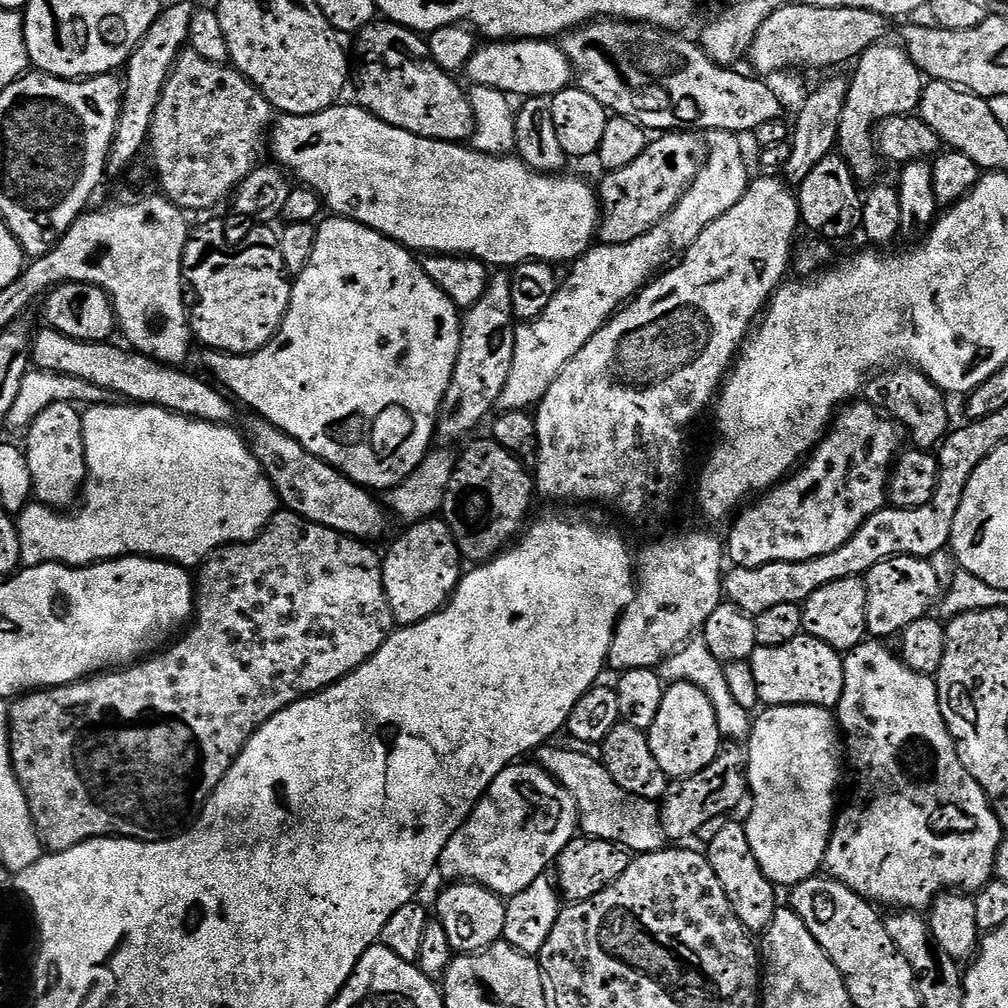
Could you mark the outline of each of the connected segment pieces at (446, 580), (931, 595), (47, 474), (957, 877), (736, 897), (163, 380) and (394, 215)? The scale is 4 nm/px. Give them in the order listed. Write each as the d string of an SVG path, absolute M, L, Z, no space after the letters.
M429 518L427 520L417 520L408 528L392 545L388 548L388 553L383 553L382 582L386 590L388 605L392 611L392 619L397 625L407 626L417 624L426 618L430 618L435 612L441 612L444 605L452 599L452 593L460 584L462 575L462 557L456 539L452 537L452 531L440 518Z
M891 556L889 560L878 562L862 579L866 586L868 636L872 638L899 637L910 622L929 615L942 596L931 559L919 556Z
M53 402L46 406L34 418L32 424L27 425L28 444L26 451L30 462L30 478L32 479L32 494L39 503L53 510L68 510L72 503L77 503L87 478L86 446L84 445L84 417L81 409L76 409L72 402Z
M865 642L859 644L858 647L852 649L851 652L844 656L844 693L840 699L839 704L834 709L834 715L838 721L838 727L842 733L843 743L846 745L846 756L852 759L852 772L856 775L856 793L852 796L852 801L848 805L839 809L838 815L832 825L832 836L828 839L828 849L824 855L824 862L822 865L823 871L827 873L829 877L838 882L842 882L850 890L854 890L854 894L858 894L863 900L871 902L873 905L881 906L880 904L889 904L889 909L892 910L928 910L931 909L932 903L935 902L936 897L942 892L949 890L963 890L968 894L975 894L980 891L981 888L985 888L990 881L993 880L996 874L996 855L1000 849L1000 845L1005 843L1006 832L1001 828L1000 820L996 816L996 813L992 810L992 805L988 799L987 794L982 790L982 786L978 786L978 782L968 773L966 766L962 766L962 762L958 758L958 750L956 749L956 743L952 741L952 735L946 725L944 725L944 719L942 718L942 710L940 709L940 699L938 698L938 690L936 689L936 681L933 677L923 676L918 674L914 670L910 670L910 666L906 666L904 661L900 659L899 655L895 651L892 652L887 648L887 643L884 642Z
M736 822L722 826L722 831L706 845L706 855L710 866L714 866L714 874L718 874L718 882L722 882L722 890L726 890L726 898L730 898L730 906L734 914L738 914L742 926L746 926L753 934L763 933L776 913L778 888L768 880L762 866L758 866L758 858L754 858L754 850L750 850L747 827Z
M47 326L41 329L30 344L30 360L39 371L55 372L76 382L85 380L104 392L113 392L116 395L113 397L138 404L153 404L156 408L165 408L168 412L176 412L179 416L188 416L192 420L225 426L233 423L232 419L236 416L232 409L233 401L215 383L207 379L199 380L184 372L188 370L183 367L163 364L124 346L115 348L115 343L112 342L82 342L66 338L66 334L55 332Z
M341 103L309 116L286 116L281 115L273 123L270 129L270 144L272 140L272 156L279 167L287 170L303 187L312 188L319 194L325 209L329 213L344 217L345 220L353 220L359 224L365 224L367 228L378 230L391 240L397 240L405 248L416 254L439 254L442 256L463 256L473 260L480 260L483 264L495 266L495 264L508 264L515 266L529 262L543 262L553 266L559 264L567 265L575 262L593 247L598 236L598 225L600 223L600 206L598 203L598 192L584 180L575 180L569 174L545 174L528 168L523 160L515 155L487 156L484 152L477 152L471 146L465 146L460 142L449 142L447 140L431 140L422 138L418 134L410 134L398 126L390 126L382 122L376 116L372 116L355 103Z

